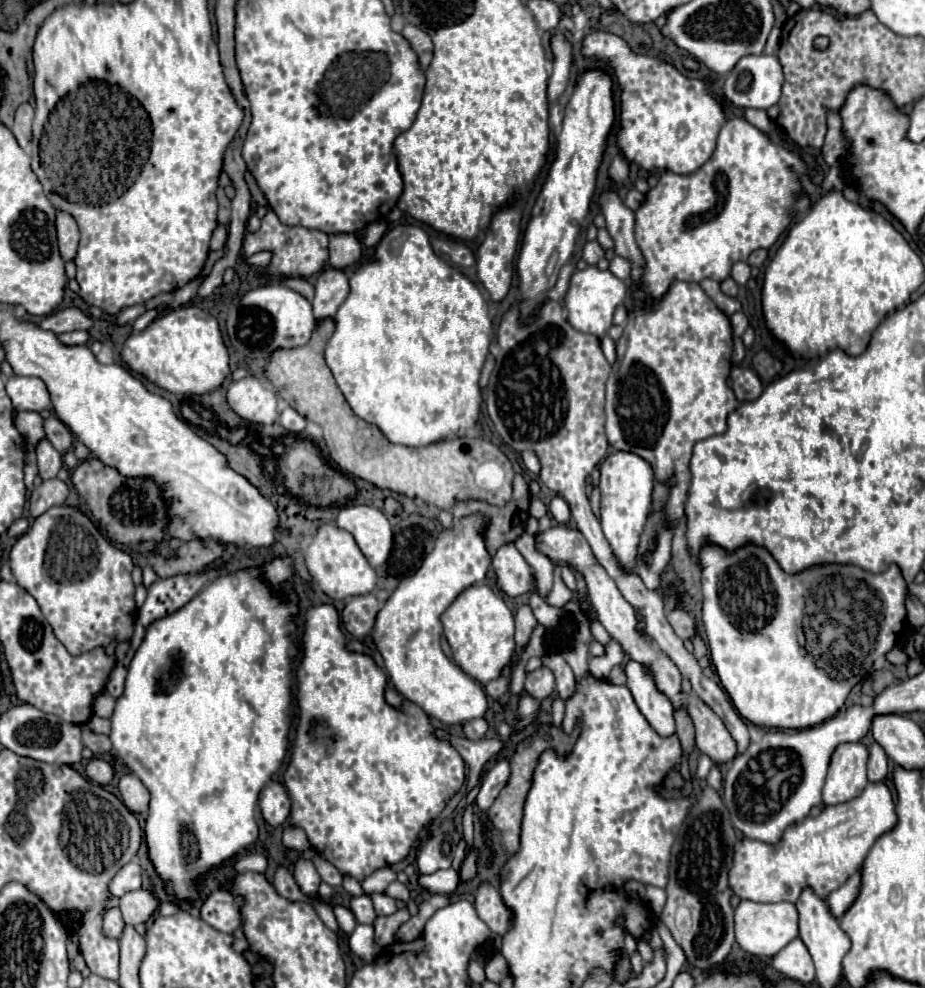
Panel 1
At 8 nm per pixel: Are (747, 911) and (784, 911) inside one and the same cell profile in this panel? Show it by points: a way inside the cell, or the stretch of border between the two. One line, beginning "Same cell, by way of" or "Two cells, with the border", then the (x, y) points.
Same cell, by way of (750, 909)

